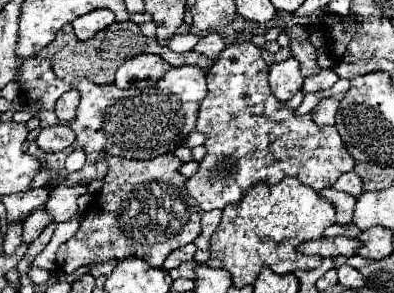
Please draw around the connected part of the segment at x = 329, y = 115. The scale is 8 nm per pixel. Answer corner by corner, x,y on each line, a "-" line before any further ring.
342,95
320,99
320,103
312,111
314,123
316,125
334,125
334,117
336,117
336,109
338,109
340,99
342,99

